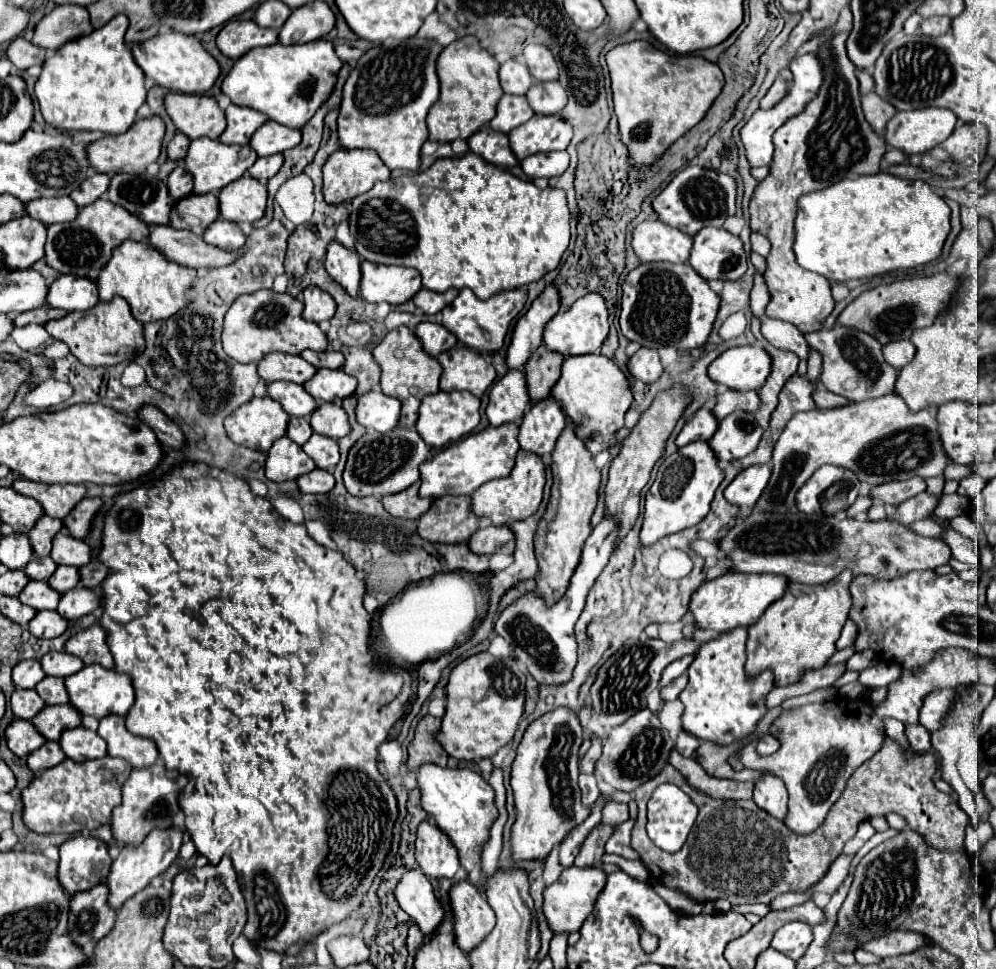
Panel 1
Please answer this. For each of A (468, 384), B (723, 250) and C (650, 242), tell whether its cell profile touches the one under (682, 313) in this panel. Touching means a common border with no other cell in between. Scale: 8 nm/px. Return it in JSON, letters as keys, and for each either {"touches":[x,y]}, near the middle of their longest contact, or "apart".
{"A":"apart","B":{"touches":[697,272]},"C":{"touches":[664,261]}}

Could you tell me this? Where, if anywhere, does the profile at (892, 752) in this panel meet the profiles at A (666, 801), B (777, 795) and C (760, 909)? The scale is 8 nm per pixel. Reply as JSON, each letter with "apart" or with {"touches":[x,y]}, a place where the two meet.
{"A":{"touches":[691,828]},"B":{"touches":[766,811]},"C":{"touches":[751,903]}}

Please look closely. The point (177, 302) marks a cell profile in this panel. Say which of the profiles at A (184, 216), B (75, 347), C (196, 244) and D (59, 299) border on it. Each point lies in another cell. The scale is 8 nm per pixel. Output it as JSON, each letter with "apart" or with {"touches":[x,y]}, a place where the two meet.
{"A":"apart","B":{"touches":[127,303]},"C":{"touches":[170,259]},"D":{"touches":[97,291]}}

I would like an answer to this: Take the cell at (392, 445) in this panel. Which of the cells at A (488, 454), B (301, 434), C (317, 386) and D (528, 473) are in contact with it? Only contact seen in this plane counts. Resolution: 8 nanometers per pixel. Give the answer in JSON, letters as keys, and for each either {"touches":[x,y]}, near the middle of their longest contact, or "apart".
{"A":{"touches":[419,466]},"B":"apart","C":"apart","D":"apart"}

